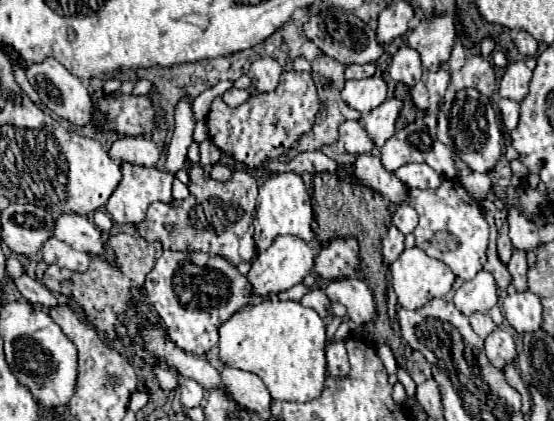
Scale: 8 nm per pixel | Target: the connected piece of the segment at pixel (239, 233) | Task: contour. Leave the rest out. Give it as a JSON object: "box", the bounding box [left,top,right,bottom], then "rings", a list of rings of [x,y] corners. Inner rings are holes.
{"box":[137,166,257,264],"rings":[[[199,166],[187,170],[191,184],[189,184],[189,198],[177,200],[177,208],[173,210],[167,204],[153,202],[147,210],[147,218],[137,226],[139,234],[145,240],[159,240],[163,248],[171,250],[207,250],[209,254],[219,254],[227,258],[231,264],[239,264],[243,260],[255,258],[255,242],[253,242],[253,212],[257,200],[257,182],[255,178],[241,170],[235,172],[229,182],[219,182],[213,178],[203,176]]]}

